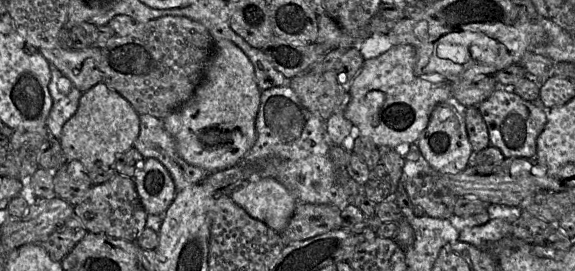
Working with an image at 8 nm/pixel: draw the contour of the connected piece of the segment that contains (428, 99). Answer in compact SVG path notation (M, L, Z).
M398 44L381 55L366 59L347 94L349 103L344 116L377 147L395 148L401 143L417 144L426 128L432 110L452 96L452 82L429 82L414 72L416 50L409 44Z

